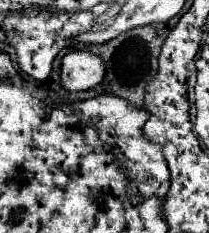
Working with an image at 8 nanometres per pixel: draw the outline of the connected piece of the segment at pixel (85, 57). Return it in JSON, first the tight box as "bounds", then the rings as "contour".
{"bounds":[62,50,106,92],"contour":[[[72,50],[62,58],[62,86],[70,92],[94,88],[106,74],[104,60],[88,50]]]}

